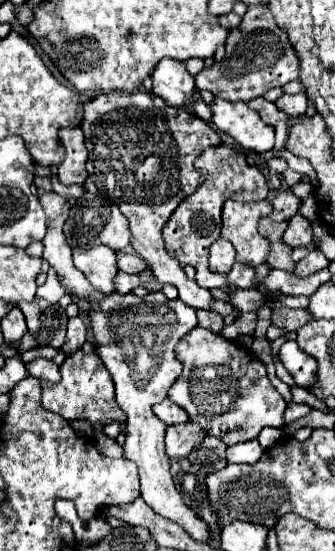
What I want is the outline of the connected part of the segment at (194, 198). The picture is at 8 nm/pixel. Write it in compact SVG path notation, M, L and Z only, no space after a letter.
M217 145L217 147L207 147L197 159L195 159L195 169L201 173L203 183L197 187L197 191L189 197L185 197L169 221L163 227L163 241L165 249L173 259L177 259L181 265L191 265L195 267L195 281L203 289L213 289L219 287L227 291L227 275L213 275L209 271L207 263L207 253L209 247L219 239L221 233L221 207L227 199L237 199L237 201L263 201L269 193L267 181L261 175L257 167L247 165L245 157L231 149L229 145Z

